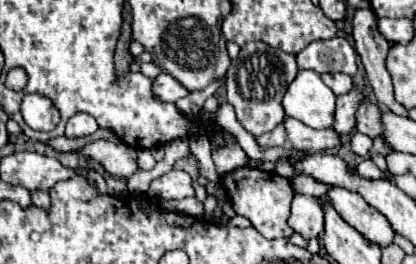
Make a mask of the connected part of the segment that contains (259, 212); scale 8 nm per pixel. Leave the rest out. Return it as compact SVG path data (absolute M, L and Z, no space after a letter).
M239 167L231 173L221 175L219 181L221 189L225 191L233 207L233 211L241 217L247 217L251 221L251 225L267 239L277 239L277 237L291 237L293 229L287 225L287 217L289 217L289 205L295 197L295 191L291 187L291 181L285 177L279 177L277 173L267 173L255 167Z

